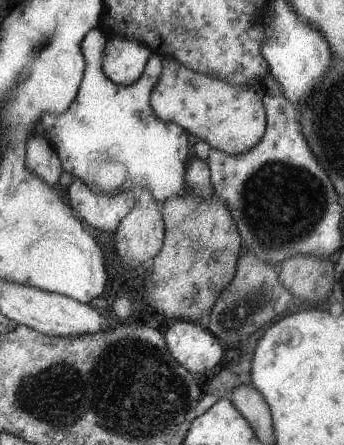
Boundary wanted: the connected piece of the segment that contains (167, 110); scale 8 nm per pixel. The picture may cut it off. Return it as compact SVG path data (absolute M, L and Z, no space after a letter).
M162 58L161 64L159 79L150 91L149 98L150 106L160 120L177 124L187 134L192 134L206 142L210 149L216 149L229 155L246 152L261 139L265 131L265 110L262 106L264 90L260 84L230 86L230 84L220 82L218 78L208 78L208 76L196 74L196 72L180 66L172 58Z

